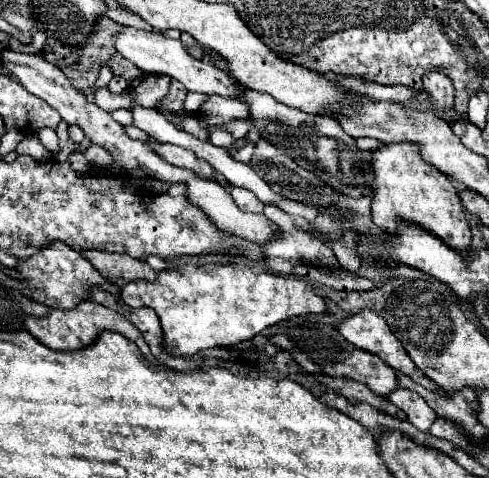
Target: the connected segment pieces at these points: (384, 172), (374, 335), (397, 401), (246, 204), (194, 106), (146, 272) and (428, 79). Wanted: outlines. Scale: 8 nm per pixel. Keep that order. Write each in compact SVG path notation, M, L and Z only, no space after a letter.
M416 142L382 144L380 148L372 150L372 164L372 220L380 230L396 232L396 220L408 220L432 230L432 234L440 236L452 248L460 252L468 250L472 234L458 192L446 174L424 162Z
M364 308L364 310L360 310L358 314L346 316L346 318L340 320L340 324L338 324L338 332L340 332L350 344L354 344L356 348L368 350L368 352L376 354L378 358L382 358L382 360L384 360L388 366L392 366L396 372L402 372L402 374L410 376L414 382L422 384L424 388L432 388L432 390L444 394L444 390L442 390L440 386L434 386L434 382L430 382L430 378L426 378L426 376L422 374L422 370L418 370L418 368L414 366L414 362L410 362L410 356L406 354L406 350L402 350L402 344L398 342L398 338L394 338L394 334L392 334L392 330L388 328L386 320L384 320L382 316L378 316L376 312Z
M398 388L394 392L388 394L388 400L398 406L400 410L406 412L408 416L408 422L414 424L418 430L422 432L428 432L436 414L434 410L424 402L422 396L418 396L416 392L410 392L410 390L404 390L404 388Z
M228 184L228 194L234 198L236 206L246 210L246 212L262 212L264 210L264 204L250 190L244 190L244 188L238 188L234 184Z
M188 92L188 94L186 94L186 102L184 102L184 110L188 110L188 112L198 112L204 100L206 100L204 94L192 94L192 92Z
M84 250L82 254L92 262L92 266L112 284L118 288L126 286L126 282L146 278L154 280L156 272L146 264L136 258L130 258L126 254L116 254L116 252L102 252L102 250Z
M426 72L422 76L424 90L430 94L430 102L436 110L450 110L454 104L454 86L444 72Z

